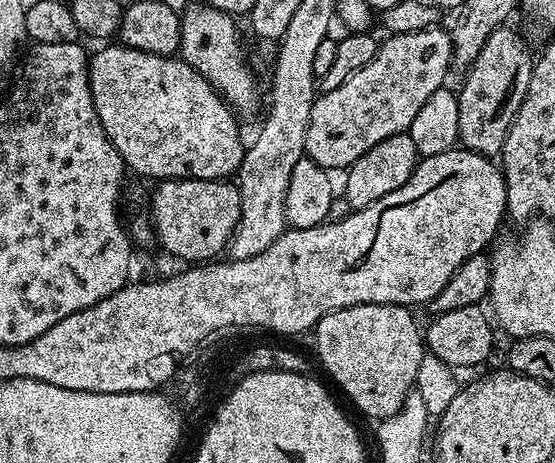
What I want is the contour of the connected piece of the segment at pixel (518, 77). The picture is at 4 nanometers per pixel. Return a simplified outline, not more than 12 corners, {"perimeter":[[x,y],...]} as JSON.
{"perimeter":[[504,27],[462,78],[459,145],[498,158],[533,57]]}

